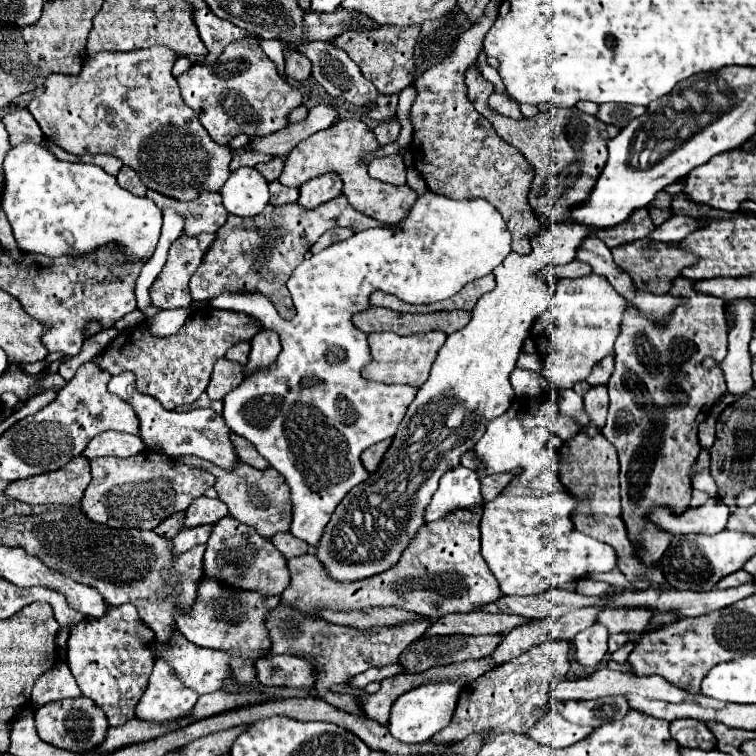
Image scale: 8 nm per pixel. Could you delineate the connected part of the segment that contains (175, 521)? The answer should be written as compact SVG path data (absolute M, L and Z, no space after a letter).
M176 513L176 515L170 515L168 519L164 519L156 529L154 533L158 533L160 537L166 537L166 539L172 539L176 537L176 533L184 527L184 513Z

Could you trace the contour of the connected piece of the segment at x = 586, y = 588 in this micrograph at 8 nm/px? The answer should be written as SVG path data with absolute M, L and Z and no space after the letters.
M584 579L584 581L578 581L576 585L576 591L580 591L580 595L602 595L608 591L608 583L598 583L598 581L590 581L590 579Z

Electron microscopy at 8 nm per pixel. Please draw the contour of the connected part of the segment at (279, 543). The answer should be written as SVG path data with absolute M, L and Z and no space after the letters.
M276 533L276 535L272 537L272 543L276 545L276 549L278 549L286 559L304 555L304 553L308 553L308 549L310 549L304 541L292 537L292 533Z

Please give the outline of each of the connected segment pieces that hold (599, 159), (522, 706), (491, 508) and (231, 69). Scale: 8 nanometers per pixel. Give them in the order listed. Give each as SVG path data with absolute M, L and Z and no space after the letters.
M472 65L466 71L466 85L468 85L468 99L474 105L474 109L486 117L496 133L510 145L514 145L532 165L534 169L534 181L528 193L528 203L536 215L548 217L550 221L564 221L564 213L570 207L576 207L576 203L584 201L588 193L592 191L598 175L602 173L608 149L606 143L612 139L618 129L612 125L606 125L598 121L592 115L580 113L578 109L566 109L566 111L548 111L538 113L532 119L514 121L510 117L504 117L488 107L488 97L494 91L494 86L480 75L480 69Z
M546 641L520 657L498 665L496 669L480 675L476 681L462 687L456 713L448 727L438 731L432 741L450 745L466 739L470 733L490 731L492 735L514 731L526 733L540 717L550 711L550 687L566 679L570 671L570 641Z
M544 395L546 398L514 399L510 409L488 423L486 435L472 447L476 459L482 463L480 469L476 469L478 475L492 475L492 473L504 473L520 467L520 475L514 477L514 481L492 501L484 503L484 515L480 521L481 554L488 563L490 571L498 579L498 585L504 595L536 595L542 591L548 591L550 587L564 585L566 581L582 579L592 573L606 573L616 567L616 555L614 549L576 531L570 515L576 507L576 499L558 483L556 477L556 465L554 457L546 447L548 441L548 427L544 427L549 418L555 420L559 416L558 399L556 395Z
M252 37L228 45L212 65L190 67L178 77L178 85L186 105L196 111L208 135L220 145L228 145L240 133L264 137L288 127L290 111L302 103L302 93L278 75L260 41Z

